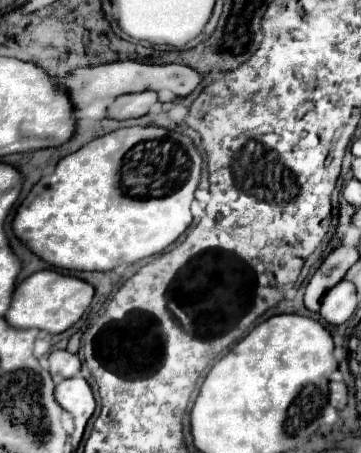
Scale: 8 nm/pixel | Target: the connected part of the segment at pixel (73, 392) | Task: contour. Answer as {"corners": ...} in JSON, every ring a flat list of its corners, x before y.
{"corners":[[84,377,64,379,56,385,54,395,56,395,56,401,60,403,60,407,66,409,68,413,72,413,72,417,76,421,76,435,82,437,84,427,96,407,88,381]]}

